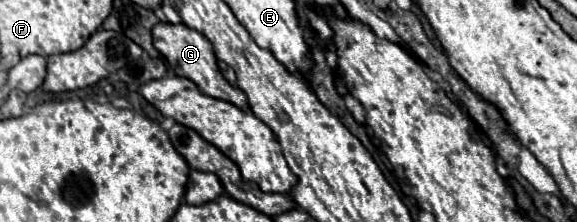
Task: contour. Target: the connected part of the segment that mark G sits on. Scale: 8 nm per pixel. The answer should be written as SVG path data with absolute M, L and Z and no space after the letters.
M159 23L155 25L153 29L153 45L163 53L163 57L169 61L169 65L173 67L173 71L179 75L179 77L187 77L191 79L201 93L209 95L209 97L215 97L215 99L221 99L221 101L229 101L233 105L237 105L239 109L243 111L251 111L249 109L249 103L247 103L247 97L245 93L231 85L223 73L219 71L217 67L217 61L215 61L215 53L213 53L213 47L209 43L209 39L201 33L197 33L195 29L189 29L187 25L171 25L171 23Z

